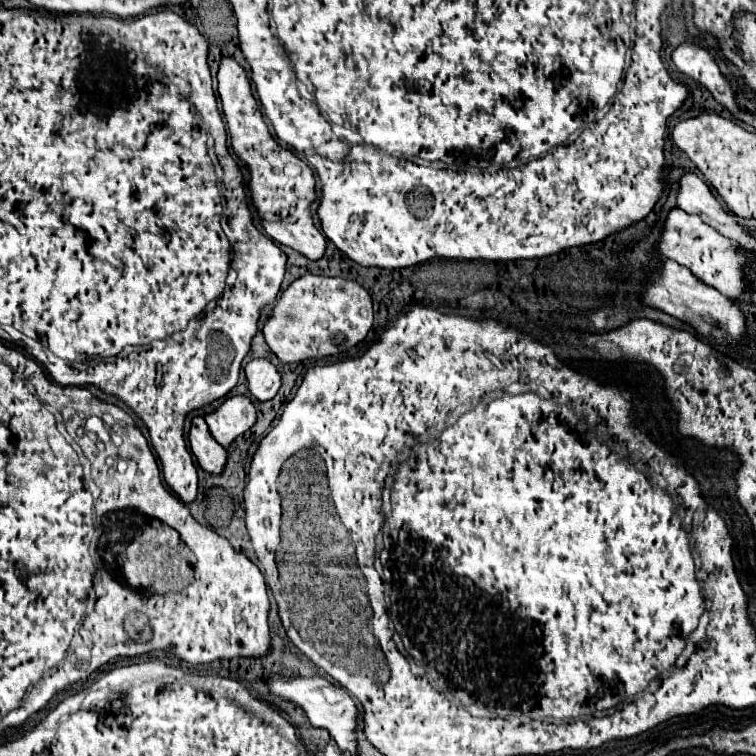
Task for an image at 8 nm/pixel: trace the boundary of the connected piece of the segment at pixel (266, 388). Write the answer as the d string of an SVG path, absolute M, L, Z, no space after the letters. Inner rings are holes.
M258 358L250 360L244 368L248 378L248 390L256 400L272 400L280 388L280 374L272 362Z

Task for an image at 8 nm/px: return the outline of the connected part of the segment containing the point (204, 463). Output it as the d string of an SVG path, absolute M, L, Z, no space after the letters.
M202 416L192 418L188 440L190 440L192 454L196 456L200 468L204 468L210 474L220 474L226 464L226 448L214 440Z

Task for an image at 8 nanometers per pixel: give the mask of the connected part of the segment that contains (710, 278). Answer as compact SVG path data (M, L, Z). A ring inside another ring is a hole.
M672 208L668 212L656 248L664 258L670 258L680 266L686 266L704 284L716 288L728 298L740 298L740 294L746 288L746 276L742 272L742 264L746 262L746 258L736 252L736 246L732 246L732 242L726 236L722 236L718 230L710 228L700 218L690 216L680 208Z

